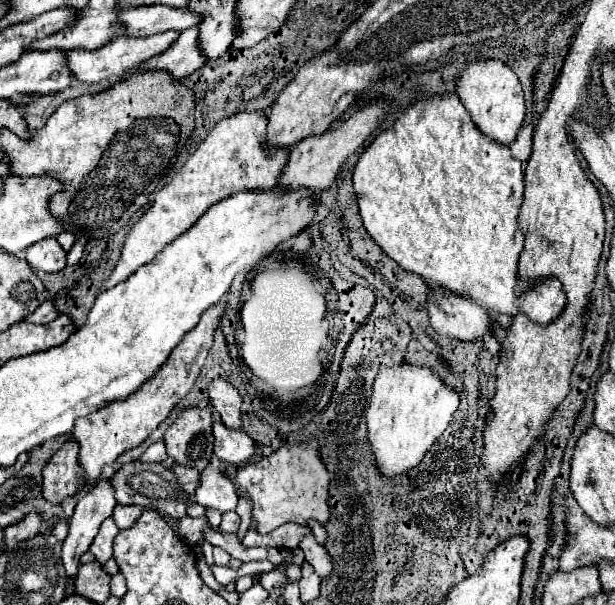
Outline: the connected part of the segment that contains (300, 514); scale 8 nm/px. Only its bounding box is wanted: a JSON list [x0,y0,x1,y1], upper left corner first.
[237,437,331,533]

